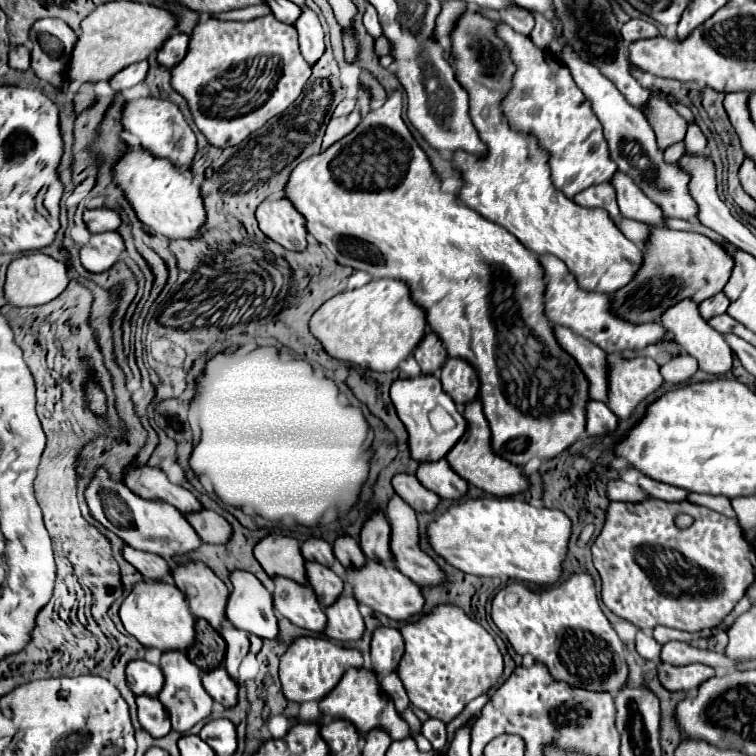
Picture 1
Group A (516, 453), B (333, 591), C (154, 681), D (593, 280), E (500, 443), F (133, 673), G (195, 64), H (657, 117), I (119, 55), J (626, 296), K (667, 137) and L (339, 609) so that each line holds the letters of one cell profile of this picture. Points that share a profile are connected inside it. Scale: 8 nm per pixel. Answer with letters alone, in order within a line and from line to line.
A E
B
C F
D
G
H K
I
J
L

